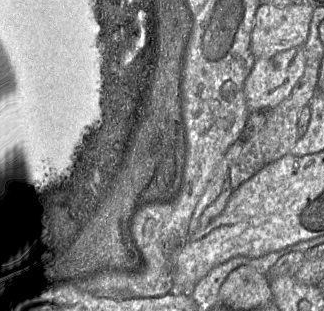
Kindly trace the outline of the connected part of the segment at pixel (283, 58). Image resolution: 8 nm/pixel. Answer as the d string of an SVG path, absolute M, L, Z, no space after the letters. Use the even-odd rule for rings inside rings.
M303 47L281 51L269 58L256 59L244 84L246 105L249 112L273 108L285 100L302 77L305 65L306 54Z

